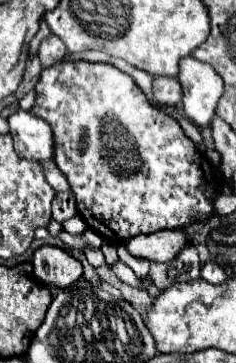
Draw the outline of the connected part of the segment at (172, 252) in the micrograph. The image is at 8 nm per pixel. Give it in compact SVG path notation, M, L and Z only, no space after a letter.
M164 229L156 231L152 235L136 235L130 241L126 241L126 249L136 255L150 261L170 263L184 243L188 243L188 235L182 229Z

